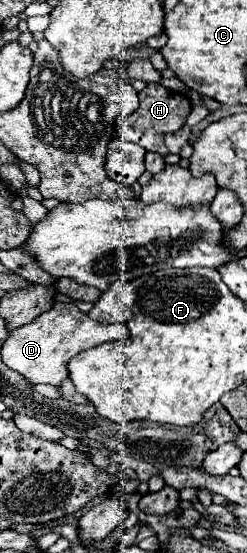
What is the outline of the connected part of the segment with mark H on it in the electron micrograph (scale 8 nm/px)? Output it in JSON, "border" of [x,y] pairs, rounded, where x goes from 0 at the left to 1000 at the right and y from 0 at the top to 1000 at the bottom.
{"border":[[[595,152],[563,166],[563,195],[538,206],[474,217],[474,246],[498,253],[522,253],[522,257],[547,257],[603,275],[676,282],[684,271],[660,257],[660,246],[684,239],[717,239],[749,224],[765,203],[773,203],[773,184],[741,170],[676,163],[652,152]]]}

